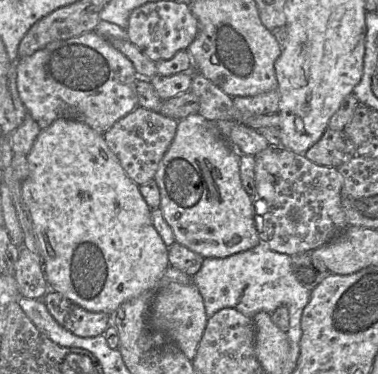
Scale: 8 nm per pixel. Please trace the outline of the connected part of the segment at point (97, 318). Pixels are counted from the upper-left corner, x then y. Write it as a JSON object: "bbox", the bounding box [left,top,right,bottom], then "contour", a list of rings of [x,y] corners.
{"bbox":[43,292,112,337],"contour":[[[58,292],[46,293],[43,302],[62,327],[79,337],[103,335],[112,324],[112,315],[87,311]]]}

